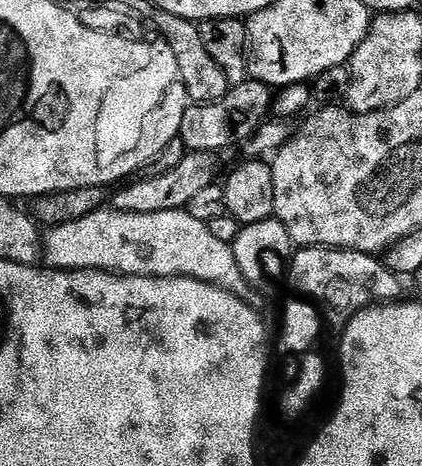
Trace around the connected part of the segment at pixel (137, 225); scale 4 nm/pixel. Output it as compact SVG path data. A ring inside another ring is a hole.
M100 210L85 214L85 218L77 222L65 222L56 228L48 227L42 237L41 256L46 267L62 268L65 272L98 268L100 272L117 272L125 276L189 276L236 294L242 293L242 288L245 288L245 277L239 269L234 247L218 239L205 222L193 218L193 214L185 210L157 214Z

